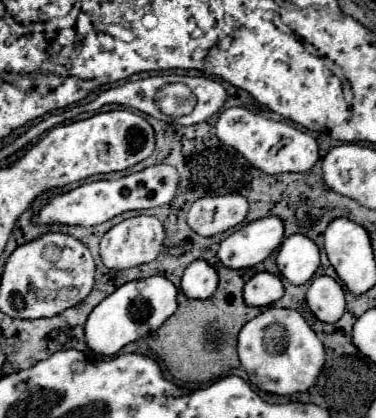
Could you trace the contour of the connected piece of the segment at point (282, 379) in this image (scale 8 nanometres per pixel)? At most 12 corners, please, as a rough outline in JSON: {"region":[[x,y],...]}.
{"region":[[268,307],[238,333],[262,391],[314,385],[324,345],[296,309]]}

